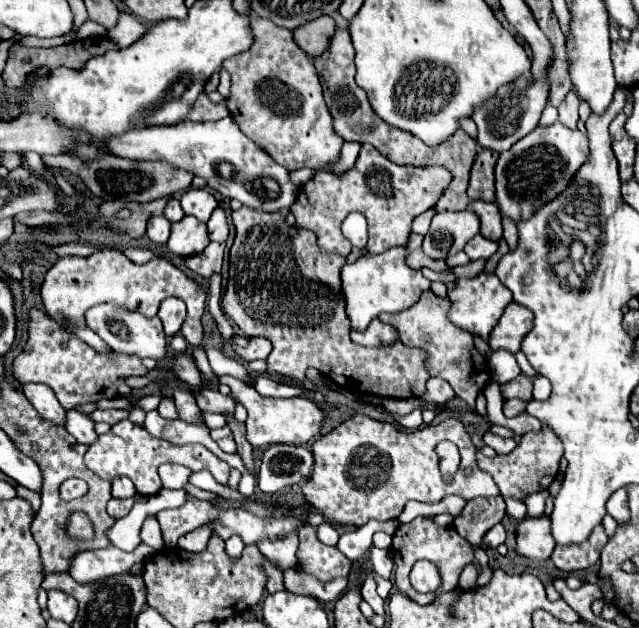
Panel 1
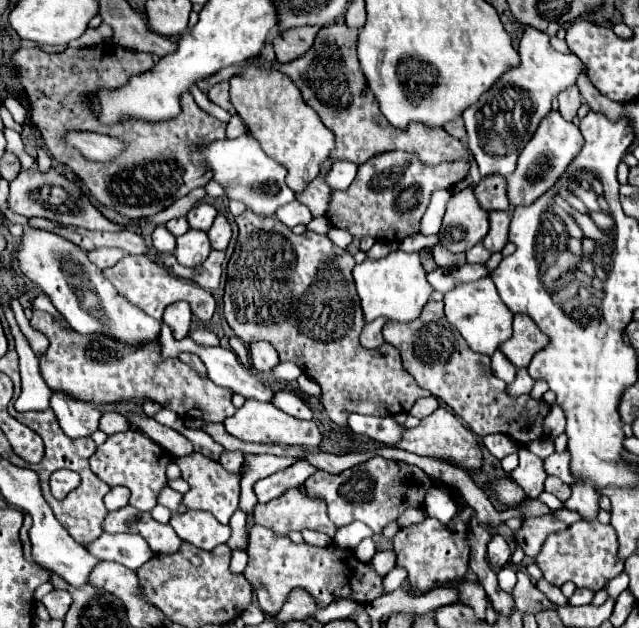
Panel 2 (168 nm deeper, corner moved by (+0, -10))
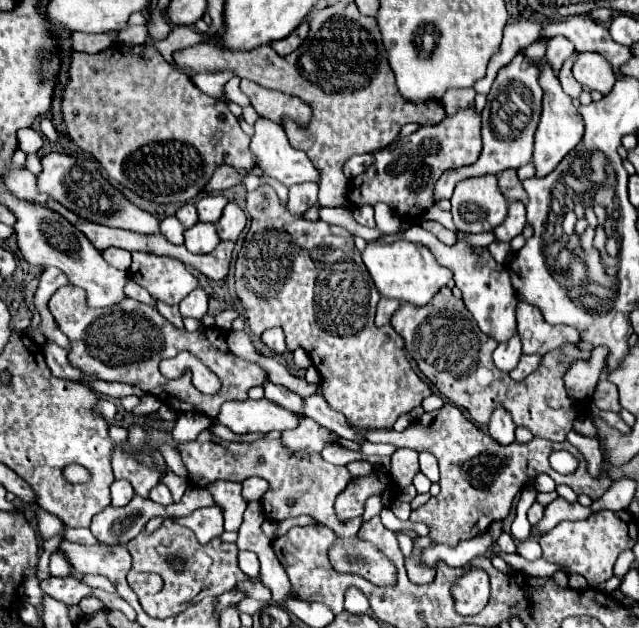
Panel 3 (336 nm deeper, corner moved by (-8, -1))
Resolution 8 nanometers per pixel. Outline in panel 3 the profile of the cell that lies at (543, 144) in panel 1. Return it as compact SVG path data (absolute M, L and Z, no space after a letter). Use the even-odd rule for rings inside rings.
M545 61L543 63L543 77L539 79L545 95L543 95L543 113L541 113L541 121L535 133L535 151L533 151L533 165L535 165L535 177L545 177L549 175L559 163L561 159L575 149L575 145L581 141L583 133L585 133L585 125L583 125L583 117L579 115L579 109L571 103L571 99L563 93L557 77L551 71L551 65Z

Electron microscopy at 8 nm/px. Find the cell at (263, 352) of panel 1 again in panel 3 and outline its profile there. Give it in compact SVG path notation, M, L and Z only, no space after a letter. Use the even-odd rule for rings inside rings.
M273 327L273 329L267 329L263 335L261 335L261 341L265 347L269 347L275 355L283 355L285 353L285 335L283 335L283 329L279 327Z

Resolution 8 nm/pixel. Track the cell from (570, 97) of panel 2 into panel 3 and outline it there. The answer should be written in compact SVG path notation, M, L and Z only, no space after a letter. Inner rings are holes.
M575 53L563 63L561 67L561 73L559 73L559 81L561 81L561 87L563 91L571 97L571 99L579 99L579 93L583 91L583 85L573 77L571 73L571 65L573 65L573 59L575 59Z

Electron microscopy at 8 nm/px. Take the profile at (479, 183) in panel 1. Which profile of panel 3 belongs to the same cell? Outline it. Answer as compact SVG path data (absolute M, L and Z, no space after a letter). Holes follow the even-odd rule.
M513 169L499 173L497 181L499 181L499 189L507 201L521 201L521 203L527 201L527 193L525 193L525 189L523 189L523 185L517 179L517 173Z

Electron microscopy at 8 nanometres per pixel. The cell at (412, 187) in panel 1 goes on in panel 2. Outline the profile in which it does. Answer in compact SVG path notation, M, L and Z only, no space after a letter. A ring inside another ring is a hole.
M403 150L383 152L359 166L355 180L351 182L351 186L345 192L333 194L325 218L331 222L333 228L343 228L355 236L355 242L349 246L349 254L355 254L359 250L359 240L363 236L371 236L375 240L403 240L405 236L413 236L419 232L419 222L427 210L431 194L439 188L451 188L453 184L463 180L467 176L467 172L469 172L469 162L463 162L463 160L443 162L439 166L427 166L427 164L419 162L419 158L415 154L407 154Z

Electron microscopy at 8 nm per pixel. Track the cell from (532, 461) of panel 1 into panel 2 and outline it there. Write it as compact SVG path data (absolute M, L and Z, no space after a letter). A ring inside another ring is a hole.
M553 404L551 414L545 418L545 438L543 440L553 440L563 430L565 430L565 414L557 404Z

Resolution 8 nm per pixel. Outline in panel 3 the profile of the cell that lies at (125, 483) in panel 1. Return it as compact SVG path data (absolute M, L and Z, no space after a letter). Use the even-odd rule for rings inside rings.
M117 479L113 485L111 485L111 499L115 507L123 507L127 505L131 499L135 497L135 491L131 487L131 483L127 479Z

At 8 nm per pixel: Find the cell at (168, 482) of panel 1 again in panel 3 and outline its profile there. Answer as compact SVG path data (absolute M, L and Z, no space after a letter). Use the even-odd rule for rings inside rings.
M181 413L179 419L175 421L173 431L171 431L175 445L183 445L183 443L195 439L209 425L211 425L211 421L207 419L207 415L201 415L201 413Z

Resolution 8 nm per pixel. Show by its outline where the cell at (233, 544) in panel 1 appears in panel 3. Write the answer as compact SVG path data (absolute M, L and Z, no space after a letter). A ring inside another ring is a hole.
M239 551L239 567L251 579L257 579L257 575L259 575L259 559L257 559L255 553L251 553L251 551Z

